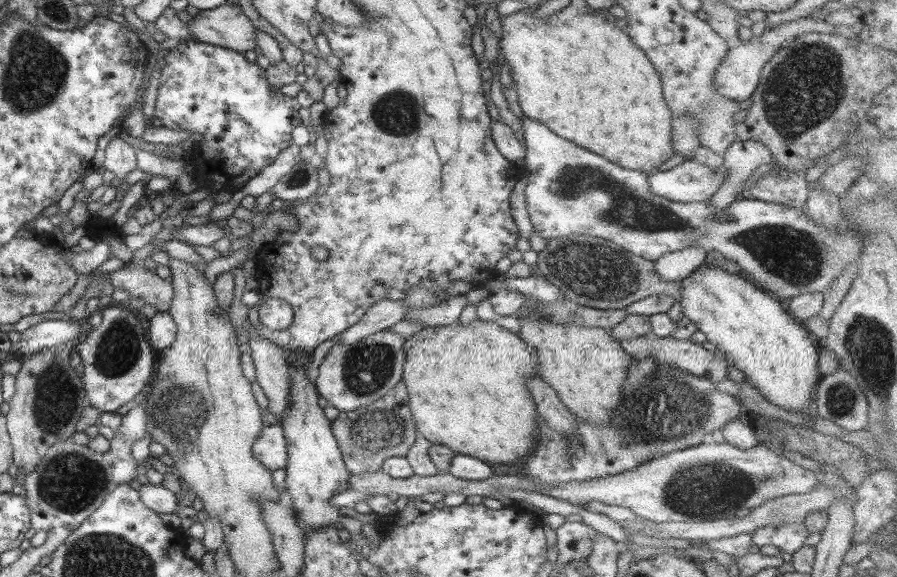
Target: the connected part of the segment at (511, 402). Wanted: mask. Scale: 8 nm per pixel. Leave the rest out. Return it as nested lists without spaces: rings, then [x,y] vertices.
[[[456,321],[452,325],[426,327],[419,332],[414,333],[408,340],[406,339],[403,345],[406,362],[404,363],[404,372],[402,380],[408,386],[408,398],[410,410],[416,423],[417,432],[426,437],[431,444],[440,444],[450,447],[457,455],[464,454],[472,456],[472,458],[479,458],[488,464],[508,464],[508,462],[520,460],[524,456],[528,456],[536,441],[538,441],[538,428],[536,417],[538,417],[538,410],[530,390],[528,390],[528,379],[532,375],[537,374],[538,358],[532,346],[522,342],[520,350],[516,350],[514,356],[512,352],[504,352],[506,348],[500,348],[500,344],[492,346],[490,343],[482,342],[480,338],[472,337],[472,334],[467,331],[464,322]]]

